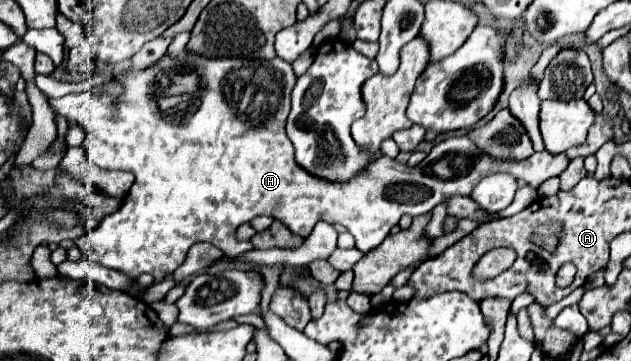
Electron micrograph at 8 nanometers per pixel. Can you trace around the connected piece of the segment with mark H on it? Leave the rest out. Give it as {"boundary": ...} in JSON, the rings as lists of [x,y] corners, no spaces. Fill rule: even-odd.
{"boundary":[[[183,51],[179,59],[169,59],[165,55],[151,69],[133,75],[123,71],[115,79],[125,85],[125,93],[121,97],[99,97],[95,91],[83,91],[69,93],[59,99],[49,99],[49,105],[57,115],[65,117],[67,121],[79,123],[85,129],[83,147],[87,151],[87,157],[95,165],[119,167],[121,171],[131,171],[135,175],[135,183],[123,203],[123,209],[105,215],[99,221],[97,229],[77,239],[77,245],[87,259],[107,269],[121,271],[129,277],[139,277],[141,273],[153,275],[155,281],[169,277],[183,263],[189,247],[199,241],[213,243],[231,257],[249,251],[254,248],[251,242],[237,241],[233,233],[241,223],[247,223],[257,215],[269,215],[277,221],[283,221],[293,233],[301,237],[307,237],[311,233],[311,227],[315,227],[319,219],[327,223],[341,223],[355,237],[355,247],[367,253],[383,243],[391,227],[397,225],[405,213],[417,217],[429,213],[435,205],[453,195],[469,195],[475,183],[479,183],[489,173],[507,171],[515,179],[523,179],[529,187],[539,189],[543,181],[561,175],[561,171],[567,167],[565,153],[553,155],[547,149],[533,153],[525,161],[505,163],[499,159],[491,159],[479,153],[479,149],[467,139],[467,135],[461,135],[433,145],[429,155],[415,167],[401,165],[395,159],[383,155],[369,161],[359,171],[359,175],[353,175],[347,183],[333,183],[311,175],[295,161],[291,141],[285,135],[285,121],[289,115],[291,91],[297,77],[293,73],[293,67],[283,59],[259,61],[259,69],[255,69],[243,59],[199,59],[197,55],[187,55],[187,51]],[[187,73],[197,73],[199,79],[199,89],[193,93],[191,101],[187,105],[183,103],[169,111],[161,111],[159,89],[165,87],[165,83],[173,83],[173,77]],[[111,101],[119,103],[119,107],[115,107],[117,121],[111,121],[111,111],[107,111],[107,103]]]}

